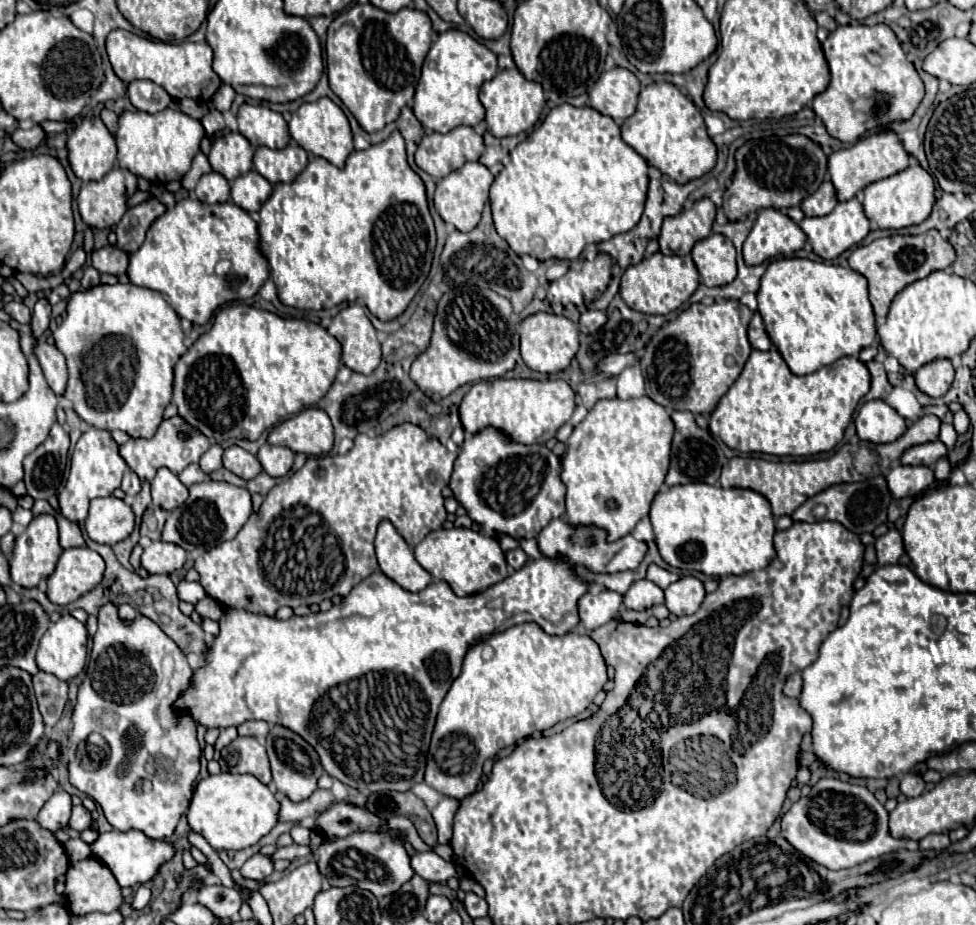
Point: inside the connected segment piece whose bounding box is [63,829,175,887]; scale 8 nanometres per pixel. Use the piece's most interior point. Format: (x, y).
(131, 856)

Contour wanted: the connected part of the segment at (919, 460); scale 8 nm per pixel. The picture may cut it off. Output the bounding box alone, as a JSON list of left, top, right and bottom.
[901,441,947,465]

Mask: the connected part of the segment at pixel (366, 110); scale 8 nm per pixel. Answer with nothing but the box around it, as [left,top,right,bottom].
[327,3,433,131]

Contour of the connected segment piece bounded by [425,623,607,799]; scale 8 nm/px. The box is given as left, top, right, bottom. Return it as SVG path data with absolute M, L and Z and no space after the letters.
M521 623L471 645L459 677L451 683L435 723L425 783L443 795L463 799L477 789L483 763L499 749L533 731L583 713L607 683L599 645L589 635L547 635L537 623Z

